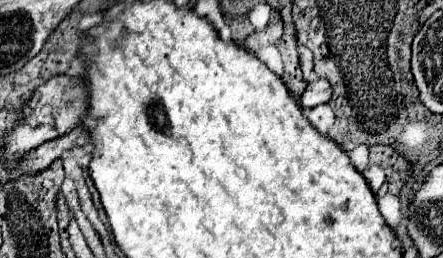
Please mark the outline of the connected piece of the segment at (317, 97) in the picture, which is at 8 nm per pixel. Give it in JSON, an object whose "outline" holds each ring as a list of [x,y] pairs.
{"outline":[[[319,78],[315,82],[309,82],[305,92],[301,94],[301,108],[315,108],[319,104],[325,104],[331,100],[331,86],[327,80]]]}

